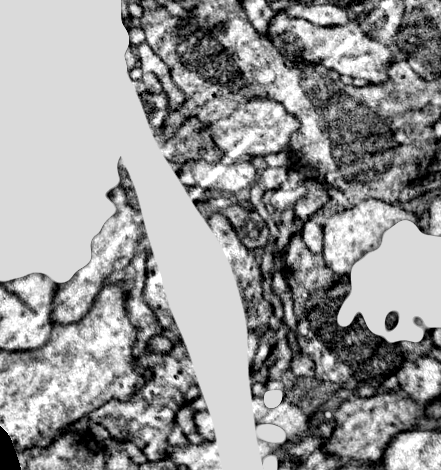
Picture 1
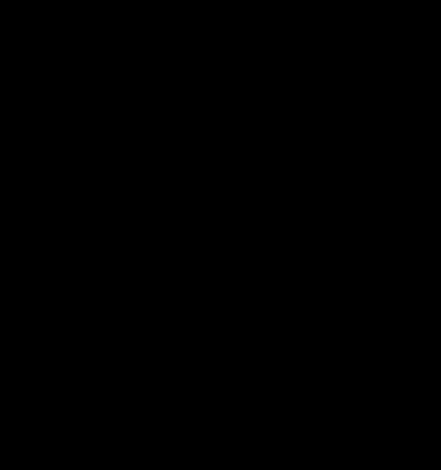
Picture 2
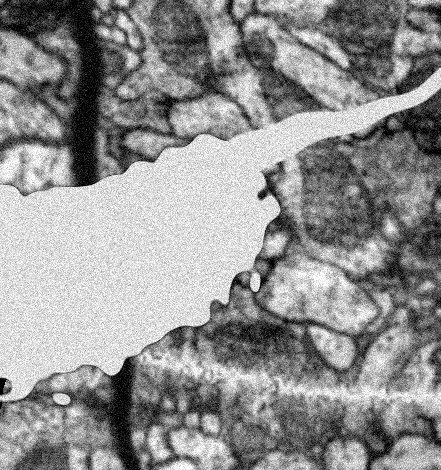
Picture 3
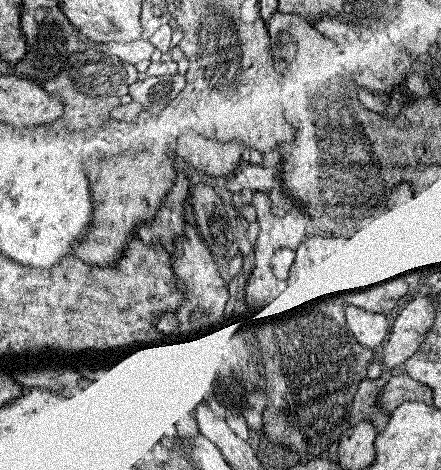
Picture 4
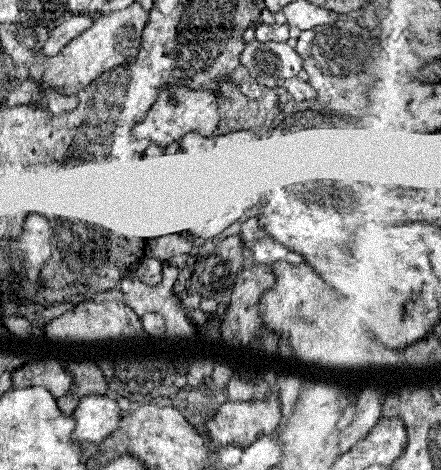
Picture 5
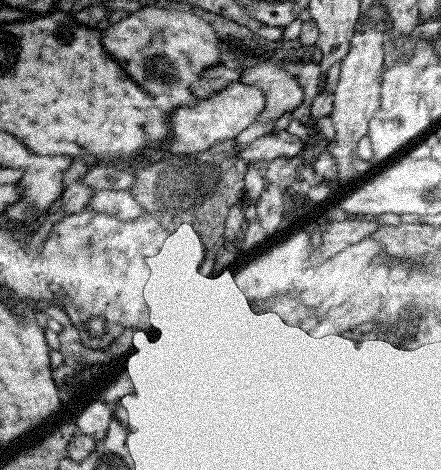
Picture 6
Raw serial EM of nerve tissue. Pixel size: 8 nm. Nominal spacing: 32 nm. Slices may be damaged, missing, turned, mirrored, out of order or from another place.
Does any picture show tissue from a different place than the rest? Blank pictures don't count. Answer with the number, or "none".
6

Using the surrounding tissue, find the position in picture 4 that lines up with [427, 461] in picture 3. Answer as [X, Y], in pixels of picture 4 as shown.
[426, 428]

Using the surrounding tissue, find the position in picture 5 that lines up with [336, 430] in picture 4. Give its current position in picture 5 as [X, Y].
[121, 390]

